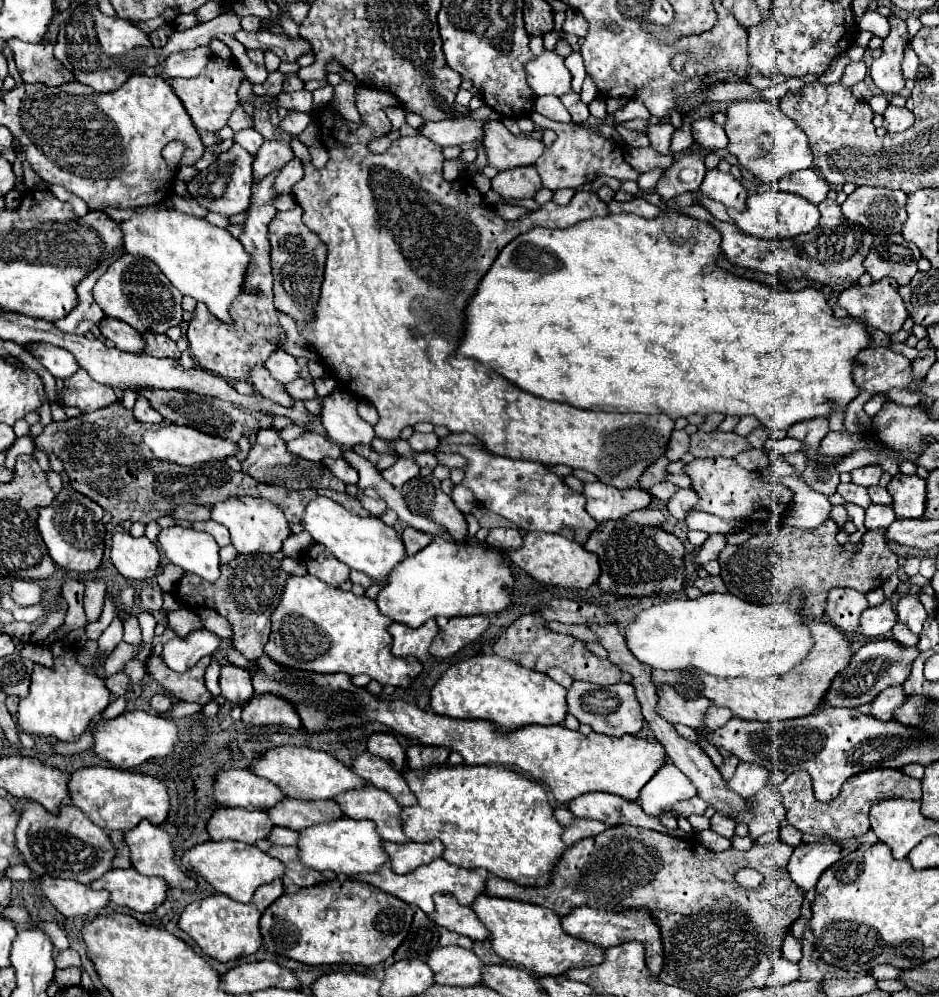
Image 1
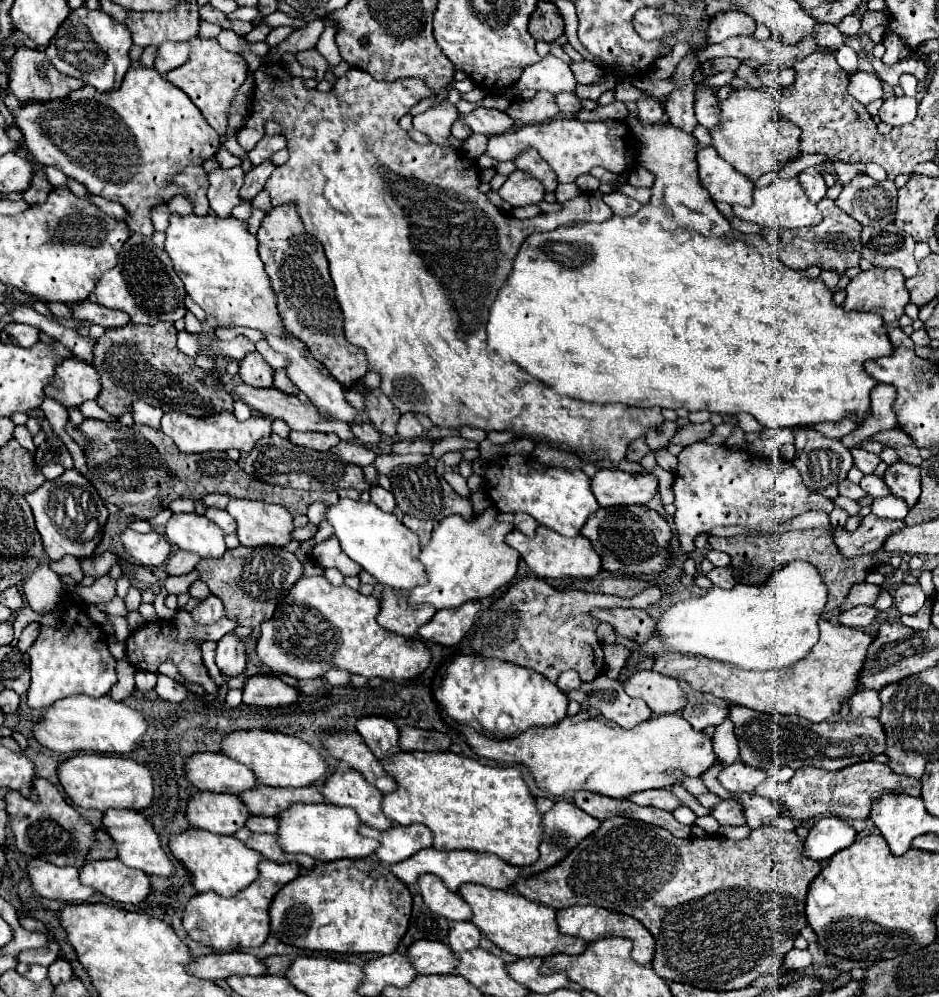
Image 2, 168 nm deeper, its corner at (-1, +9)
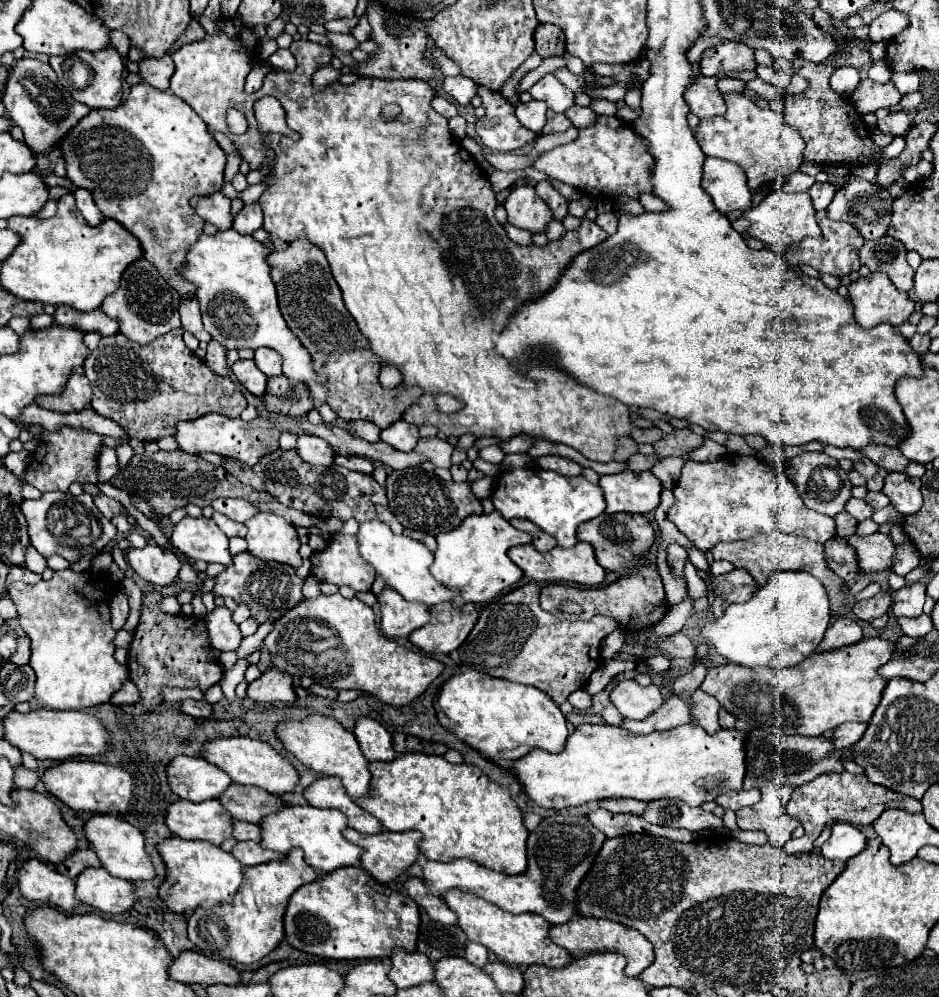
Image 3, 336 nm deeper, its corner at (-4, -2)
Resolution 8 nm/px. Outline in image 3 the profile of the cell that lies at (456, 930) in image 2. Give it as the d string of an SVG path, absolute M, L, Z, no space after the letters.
M468 942L466 946L466 960L472 962L474 966L484 966L488 962L488 948L476 944L476 942Z

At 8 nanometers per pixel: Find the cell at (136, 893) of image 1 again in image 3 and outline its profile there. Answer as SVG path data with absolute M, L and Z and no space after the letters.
M92 868L76 878L76 898L102 912L122 914L134 904L134 888L128 880L114 878L104 868Z

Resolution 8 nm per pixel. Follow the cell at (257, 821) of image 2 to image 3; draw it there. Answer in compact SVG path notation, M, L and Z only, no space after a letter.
M234 820L232 836L236 840L254 840L254 842L260 842L260 826L258 824L250 824L250 822Z

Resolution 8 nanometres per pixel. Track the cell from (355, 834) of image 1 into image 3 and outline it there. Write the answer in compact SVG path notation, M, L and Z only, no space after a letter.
M286 806L286 808L280 808L280 812L266 816L260 822L260 830L262 830L260 846L280 854L290 852L292 848L302 848L304 860L308 860L312 868L318 868L322 872L332 872L342 866L354 866L360 862L362 848L348 842L342 836L342 830L346 826L348 826L346 816L338 810L330 810L330 808L320 810L314 806Z

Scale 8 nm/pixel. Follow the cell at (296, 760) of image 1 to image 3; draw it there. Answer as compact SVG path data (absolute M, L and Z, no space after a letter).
M216 738L210 740L206 744L202 744L202 754L204 760L208 760L210 764L222 768L232 782L236 784L250 784L250 786L258 786L270 794L284 794L294 790L296 782L298 782L298 772L290 766L290 762L280 756L270 744L260 742L260 740L252 740L252 738Z

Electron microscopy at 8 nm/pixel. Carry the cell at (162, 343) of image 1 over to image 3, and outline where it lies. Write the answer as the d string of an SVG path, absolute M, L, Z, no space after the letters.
M178 328L158 336L146 346L132 342L122 334L102 338L82 366L94 392L90 402L92 408L100 416L118 422L130 438L142 442L174 436L180 420L196 420L210 412L238 418L246 408L244 394L230 378L214 374L204 360L188 350L182 334L184 332Z

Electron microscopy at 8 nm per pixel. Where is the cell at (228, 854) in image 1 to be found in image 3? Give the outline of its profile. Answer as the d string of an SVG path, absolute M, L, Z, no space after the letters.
M176 836L160 842L158 854L166 864L166 880L160 886L162 902L176 914L190 916L198 906L212 908L220 902L230 902L242 884L242 864L228 852L210 842L180 840Z

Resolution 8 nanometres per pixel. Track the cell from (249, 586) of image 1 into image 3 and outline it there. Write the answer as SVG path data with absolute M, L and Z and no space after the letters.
M240 552L234 556L232 566L228 566L216 578L214 594L248 604L252 608L252 618L262 624L280 618L284 612L288 612L302 600L302 582L304 580L296 576L296 570L292 570L286 564L264 562L260 558L254 558L250 552Z

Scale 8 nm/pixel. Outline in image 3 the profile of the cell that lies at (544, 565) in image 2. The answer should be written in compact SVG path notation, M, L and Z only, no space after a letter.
M576 542L572 548L552 548L548 552L534 550L532 544L514 546L508 550L510 560L522 568L524 576L534 582L576 582L582 586L600 586L604 582L606 570L596 562L594 550L588 542Z

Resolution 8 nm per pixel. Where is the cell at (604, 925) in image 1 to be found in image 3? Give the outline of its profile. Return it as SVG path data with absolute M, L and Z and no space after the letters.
M574 918L562 926L552 926L550 928L550 940L558 946L562 946L564 950L568 950L568 954L572 958L580 958L586 956L590 952L618 952L622 956L626 956L628 964L626 964L626 974L630 978L636 978L642 970L646 970L652 960L654 960L654 950L652 944L648 942L646 936L642 936L640 932L636 932L634 928L622 926L620 922L614 920L606 920L606 918Z

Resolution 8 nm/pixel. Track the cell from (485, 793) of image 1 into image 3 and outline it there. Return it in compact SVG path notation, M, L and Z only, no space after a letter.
M410 752L410 754L400 754L396 756L396 760L392 762L372 762L368 766L372 780L370 780L370 794L362 796L356 800L356 804L366 810L368 814L372 814L374 818L380 820L380 824L390 830L390 832L404 832L404 830L418 830L422 832L422 840L420 840L420 852L428 858L428 860L436 860L436 862L452 862L458 858L470 858L474 862L480 862L482 866L488 866L492 870L504 872L504 874L522 874L526 870L526 838L528 838L528 830L522 824L522 812L516 808L516 802L510 798L508 788L488 780L478 766L470 766L470 764L450 764L446 762L442 756L432 756L432 754L420 754L420 752Z

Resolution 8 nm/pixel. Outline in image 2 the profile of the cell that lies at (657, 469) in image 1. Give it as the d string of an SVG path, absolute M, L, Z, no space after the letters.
M635 439L631 445L629 445L629 451L627 451L627 461L641 461L647 453L649 453L649 445L643 441L643 439Z

